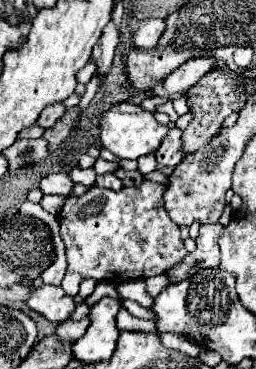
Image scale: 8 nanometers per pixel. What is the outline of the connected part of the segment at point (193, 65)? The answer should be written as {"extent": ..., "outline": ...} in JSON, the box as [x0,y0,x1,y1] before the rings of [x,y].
{"extent":[162,58,216,94],"outline":[[[194,58],[194,60],[188,60],[182,66],[178,66],[174,72],[170,72],[162,80],[162,86],[164,86],[164,90],[168,94],[186,92],[188,88],[192,88],[212,68],[216,68],[216,62],[212,58]]]}

